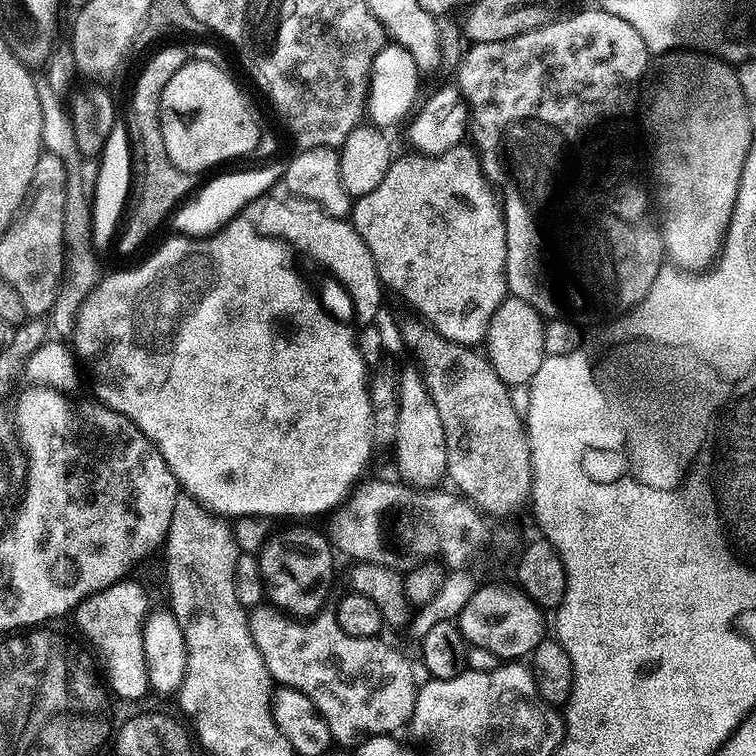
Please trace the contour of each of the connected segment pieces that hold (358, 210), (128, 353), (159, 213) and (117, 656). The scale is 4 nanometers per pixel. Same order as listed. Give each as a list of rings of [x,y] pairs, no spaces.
[[[464,147],[450,148],[440,156],[411,154],[412,156],[404,156],[401,160],[400,157],[393,159],[392,165],[386,170],[386,178],[382,178],[382,182],[378,182],[378,187],[375,190],[370,190],[370,194],[355,197],[354,203],[351,205],[350,223],[358,230],[362,242],[366,242],[366,250],[370,250],[370,254],[374,258],[374,266],[380,275],[381,285],[387,291],[389,288],[390,291],[397,292],[406,303],[413,304],[421,312],[417,313],[446,338],[459,344],[476,346],[479,345],[479,340],[481,343],[487,337],[488,323],[494,310],[498,310],[498,306],[509,295],[508,279],[504,273],[506,230],[504,229],[501,201],[498,199],[493,185],[488,183],[488,177],[485,176],[484,169],[480,166],[479,155],[471,147],[468,147],[469,149]]]
[[[247,218],[232,219],[219,232],[203,239],[179,234],[170,236],[149,260],[142,261],[137,268],[128,268],[113,276],[105,275],[81,302],[70,344],[83,367],[88,367],[96,375],[95,399],[134,422],[134,426],[138,426],[138,430],[142,430],[162,454],[181,489],[218,516],[273,518],[331,513],[347,500],[354,485],[365,475],[368,454],[374,449],[370,382],[366,376],[364,378],[366,363],[357,344],[357,333],[348,329],[345,321],[335,320],[320,305],[311,287],[304,288],[292,265],[293,249],[282,240],[260,236]]]
[[[172,44],[169,48],[158,49],[136,76],[132,101],[128,104],[126,125],[132,156],[132,180],[140,180],[140,188],[131,188],[136,194],[136,216],[126,220],[118,236],[118,246],[120,242],[120,248],[124,252],[134,251],[164,219],[167,221],[177,208],[189,199],[193,191],[193,173],[178,170],[178,166],[170,162],[170,154],[166,154],[166,142],[162,142],[160,129],[162,90],[166,90],[166,82],[170,82],[170,78],[174,78],[174,74],[182,70],[182,66],[187,64],[189,59],[190,53],[186,49]]]
[[[133,578],[119,580],[109,588],[96,592],[81,600],[74,609],[76,624],[84,631],[84,636],[100,651],[104,668],[108,671],[107,687],[117,692],[124,700],[140,700],[149,695],[146,674],[146,654],[142,650],[142,630],[144,617],[150,611],[148,592]]]

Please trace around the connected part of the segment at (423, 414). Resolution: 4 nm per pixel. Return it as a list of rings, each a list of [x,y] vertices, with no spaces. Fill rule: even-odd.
[[[419,371],[399,373],[398,395],[396,398],[396,448],[395,475],[407,487],[413,490],[432,490],[441,479],[445,479],[448,471],[446,462],[446,438],[442,434],[442,420],[438,418],[438,410],[424,386]]]

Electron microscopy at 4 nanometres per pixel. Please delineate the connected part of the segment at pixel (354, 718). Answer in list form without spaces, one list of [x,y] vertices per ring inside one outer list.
[[[257,606],[253,607],[248,612],[248,625],[250,626],[250,634],[254,638],[254,646],[258,646],[258,650],[262,654],[262,658],[266,662],[268,672],[272,676],[273,681],[277,685],[285,688],[293,688],[302,694],[306,694],[306,698],[310,698],[310,702],[314,702],[316,709],[324,715],[326,726],[330,726],[330,734],[333,741],[337,745],[349,744],[355,745],[357,742],[369,736],[386,736],[389,734],[399,733],[399,728],[409,723],[414,714],[414,702],[416,701],[416,694],[418,686],[414,682],[414,678],[410,678],[410,660],[409,657],[404,657],[402,653],[396,648],[391,648],[388,644],[383,644],[383,639],[380,638],[350,638],[350,634],[346,634],[342,630],[342,626],[338,626],[335,615],[329,614],[327,611],[321,610],[311,617],[307,622],[300,618],[293,618],[287,612],[281,612],[279,608],[271,606]]]

